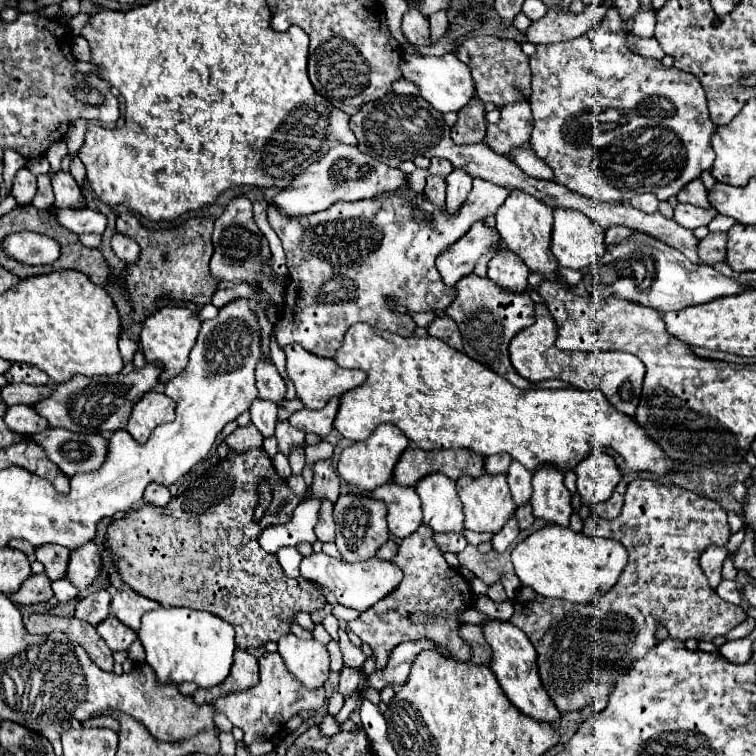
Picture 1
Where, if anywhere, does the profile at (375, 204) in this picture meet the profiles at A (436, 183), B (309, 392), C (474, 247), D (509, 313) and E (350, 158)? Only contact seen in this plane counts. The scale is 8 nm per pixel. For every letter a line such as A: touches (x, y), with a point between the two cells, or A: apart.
A: touches (432, 203)
B: touches (308, 350)
C: touches (446, 248)
D: touches (454, 298)
E: touches (333, 203)

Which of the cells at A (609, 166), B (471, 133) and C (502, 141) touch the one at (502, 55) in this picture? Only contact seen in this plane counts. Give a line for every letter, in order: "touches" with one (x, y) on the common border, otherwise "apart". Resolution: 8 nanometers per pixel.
A: touches (530, 78)
B: touches (479, 99)
C: touches (514, 102)

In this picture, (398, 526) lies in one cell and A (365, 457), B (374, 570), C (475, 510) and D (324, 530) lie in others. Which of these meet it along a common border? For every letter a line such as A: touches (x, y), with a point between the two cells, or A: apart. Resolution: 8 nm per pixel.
A: touches (380, 486)
B: apart
C: apart
D: apart

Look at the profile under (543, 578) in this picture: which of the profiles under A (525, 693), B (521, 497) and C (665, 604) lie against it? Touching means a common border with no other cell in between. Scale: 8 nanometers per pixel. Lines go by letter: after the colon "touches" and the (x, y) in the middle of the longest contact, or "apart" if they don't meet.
A: apart
B: apart
C: touches (603, 593)

